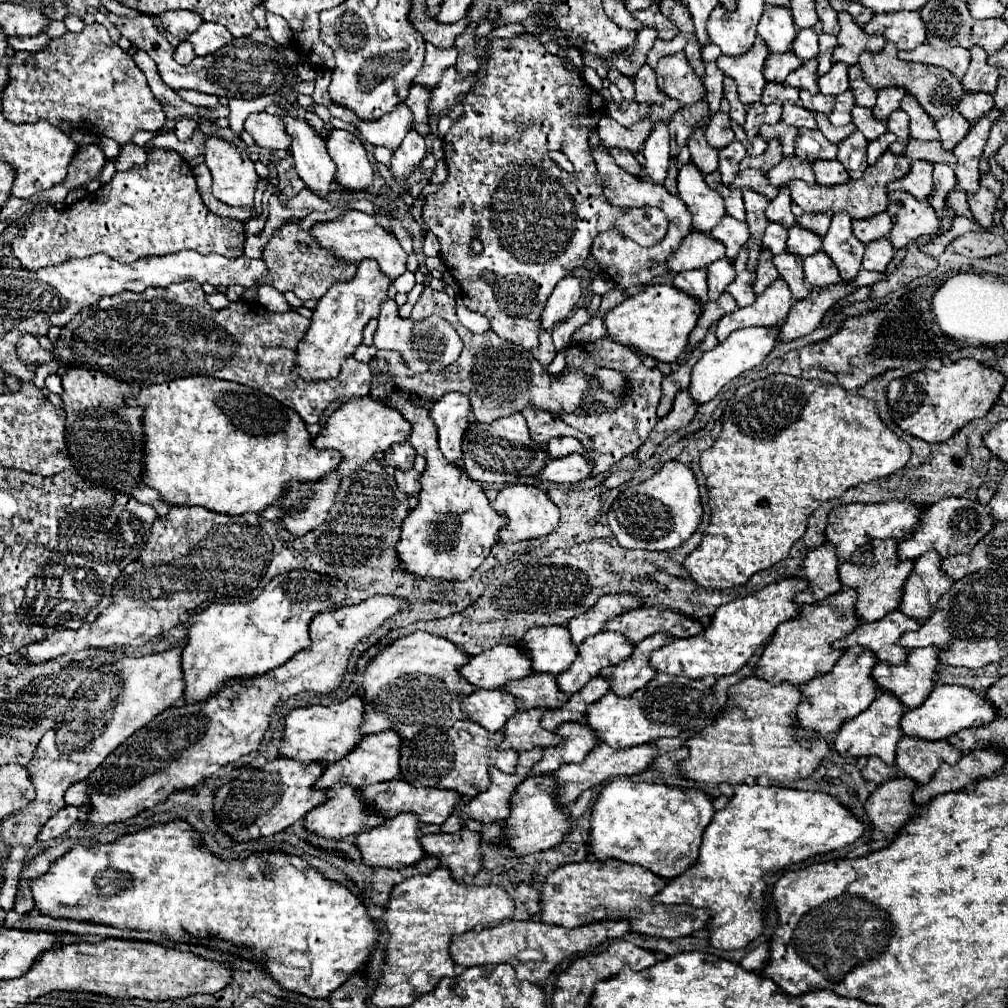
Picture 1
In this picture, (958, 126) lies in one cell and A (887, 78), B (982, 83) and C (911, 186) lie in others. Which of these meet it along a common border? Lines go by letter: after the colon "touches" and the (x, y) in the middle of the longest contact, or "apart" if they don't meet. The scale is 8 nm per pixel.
A: touches (946, 114)
B: apart
C: apart

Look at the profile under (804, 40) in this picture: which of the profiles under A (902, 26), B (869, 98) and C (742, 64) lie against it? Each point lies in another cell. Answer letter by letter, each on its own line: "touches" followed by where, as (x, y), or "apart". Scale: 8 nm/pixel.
A: apart
B: apart
C: apart

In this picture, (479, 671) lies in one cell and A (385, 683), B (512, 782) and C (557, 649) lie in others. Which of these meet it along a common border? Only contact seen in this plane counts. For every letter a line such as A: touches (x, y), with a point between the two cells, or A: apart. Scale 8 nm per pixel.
A: touches (463, 677)
B: apart
C: touches (527, 656)

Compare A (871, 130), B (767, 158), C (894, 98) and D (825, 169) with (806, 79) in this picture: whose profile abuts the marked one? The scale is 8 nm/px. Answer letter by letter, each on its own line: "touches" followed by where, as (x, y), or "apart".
A: apart
B: apart
C: apart
D: apart

